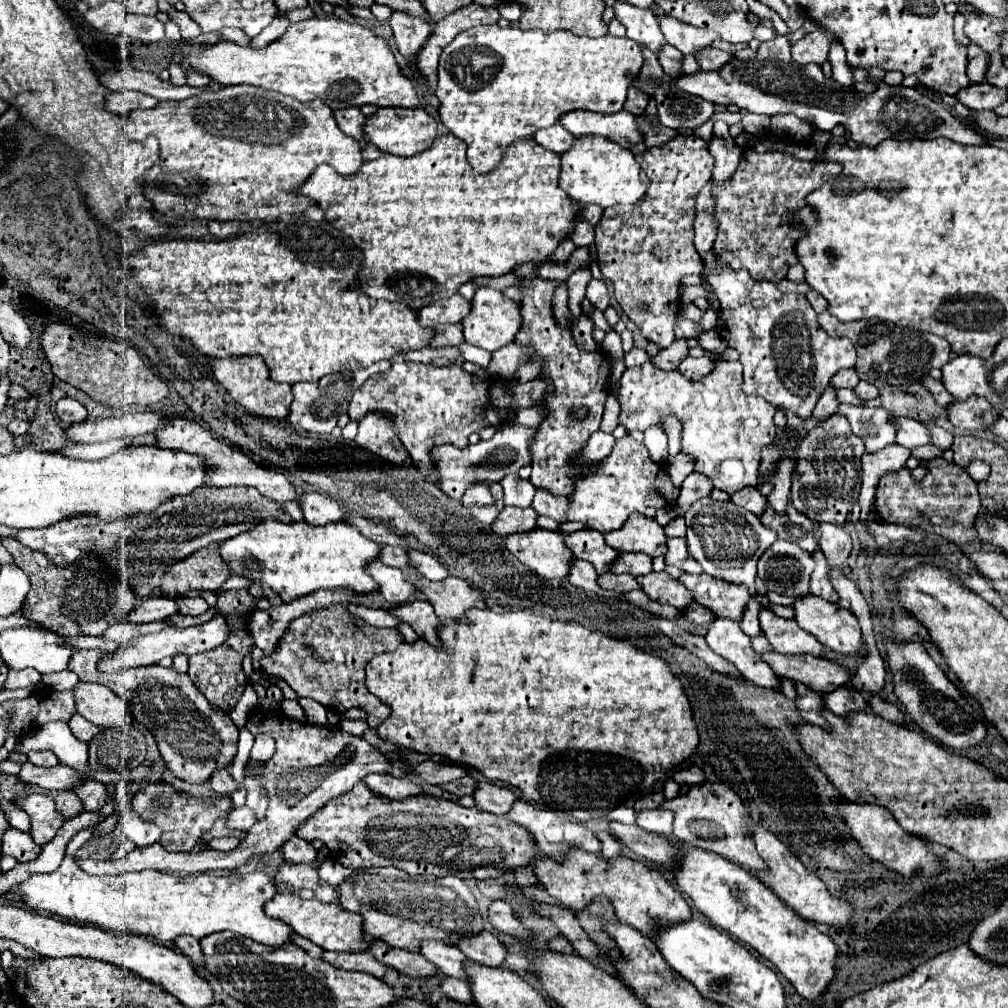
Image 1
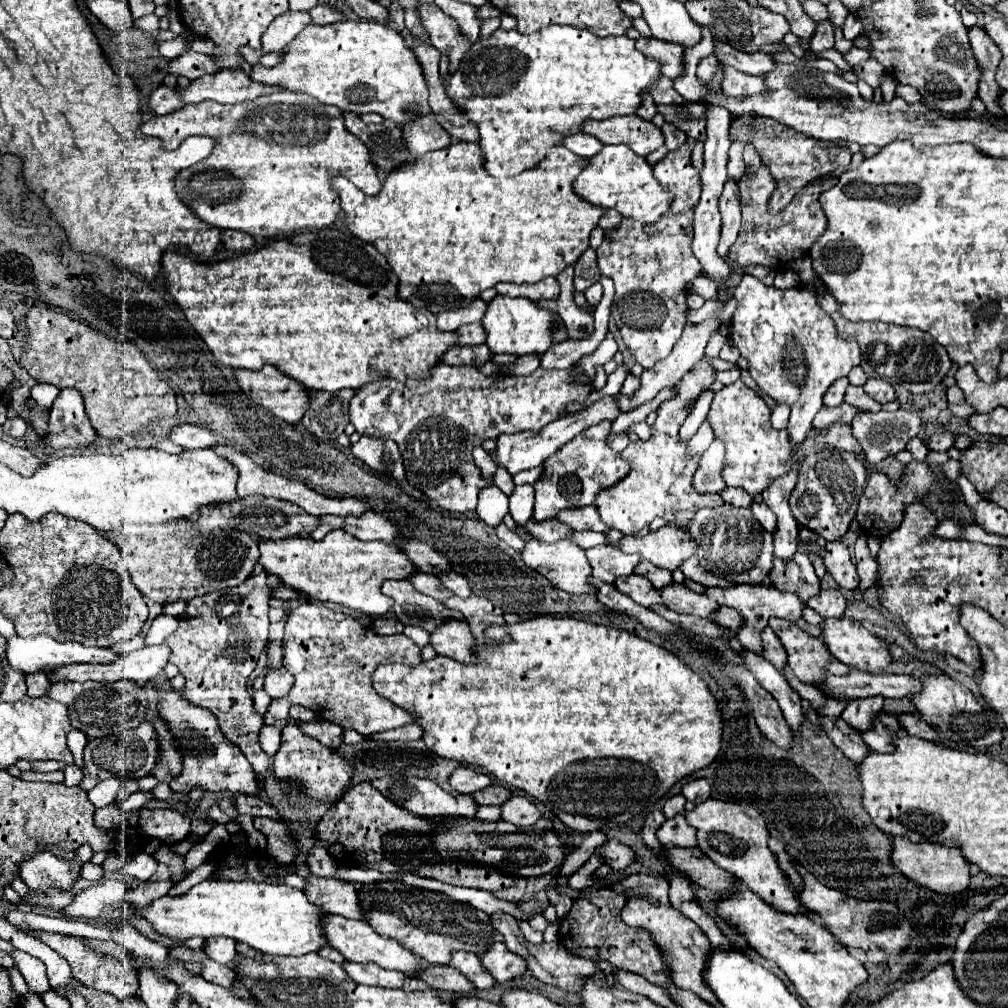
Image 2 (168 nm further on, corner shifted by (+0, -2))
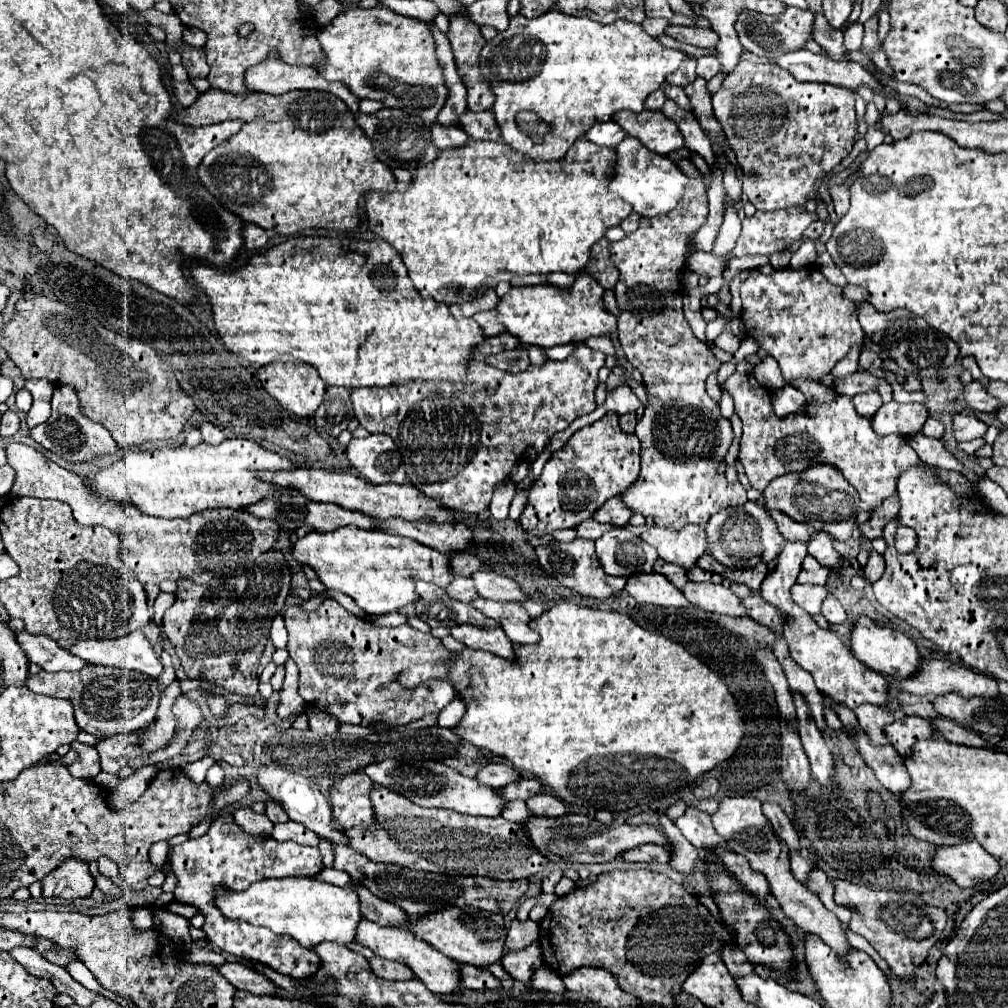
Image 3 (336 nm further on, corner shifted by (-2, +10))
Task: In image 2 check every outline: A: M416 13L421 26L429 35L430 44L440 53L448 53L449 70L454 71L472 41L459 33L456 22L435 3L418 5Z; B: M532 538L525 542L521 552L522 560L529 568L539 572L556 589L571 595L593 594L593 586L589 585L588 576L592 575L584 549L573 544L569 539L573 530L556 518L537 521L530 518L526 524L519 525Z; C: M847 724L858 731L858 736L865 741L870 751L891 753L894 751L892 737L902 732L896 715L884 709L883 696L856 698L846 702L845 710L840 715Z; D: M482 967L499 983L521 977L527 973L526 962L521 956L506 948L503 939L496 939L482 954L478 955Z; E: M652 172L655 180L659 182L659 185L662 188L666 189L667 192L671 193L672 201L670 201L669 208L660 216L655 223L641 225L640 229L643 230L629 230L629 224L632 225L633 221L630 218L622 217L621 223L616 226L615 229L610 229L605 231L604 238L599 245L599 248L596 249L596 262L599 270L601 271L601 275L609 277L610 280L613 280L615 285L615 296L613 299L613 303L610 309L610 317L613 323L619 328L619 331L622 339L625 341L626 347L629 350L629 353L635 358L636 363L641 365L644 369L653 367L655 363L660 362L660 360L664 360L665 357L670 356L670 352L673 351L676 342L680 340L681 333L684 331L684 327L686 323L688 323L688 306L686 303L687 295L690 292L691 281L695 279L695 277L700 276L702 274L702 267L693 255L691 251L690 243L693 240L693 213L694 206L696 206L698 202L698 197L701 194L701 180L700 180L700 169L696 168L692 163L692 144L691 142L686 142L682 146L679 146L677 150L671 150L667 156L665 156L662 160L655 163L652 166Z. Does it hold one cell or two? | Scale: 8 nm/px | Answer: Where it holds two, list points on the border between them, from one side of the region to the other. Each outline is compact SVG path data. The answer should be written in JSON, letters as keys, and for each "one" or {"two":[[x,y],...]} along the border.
{"A":"one","B":{"two":[[532,539],[545,542],[556,542],[562,538],[568,539]]},"C":{"two":[[883,709],[872,718],[867,728],[859,730]]},"D":"one","E":"one"}

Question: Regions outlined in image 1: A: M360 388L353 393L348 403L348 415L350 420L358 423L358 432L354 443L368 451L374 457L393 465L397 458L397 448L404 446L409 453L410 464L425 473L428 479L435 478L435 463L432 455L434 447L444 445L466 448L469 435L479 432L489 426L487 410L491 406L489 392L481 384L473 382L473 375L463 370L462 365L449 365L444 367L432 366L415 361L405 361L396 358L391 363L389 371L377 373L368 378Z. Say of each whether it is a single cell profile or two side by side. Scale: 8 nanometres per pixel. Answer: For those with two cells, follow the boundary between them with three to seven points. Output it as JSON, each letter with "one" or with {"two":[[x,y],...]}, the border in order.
{"A":{"two":[[357,422],[368,412],[383,413],[391,422],[391,427],[402,445]]}}

